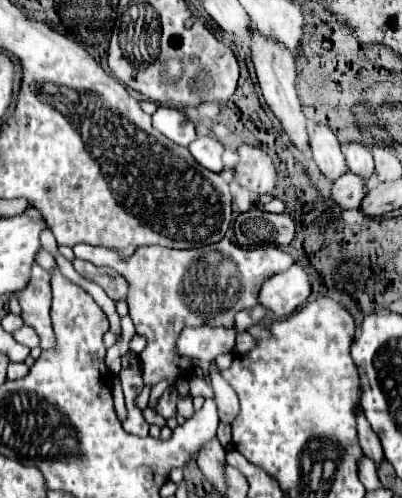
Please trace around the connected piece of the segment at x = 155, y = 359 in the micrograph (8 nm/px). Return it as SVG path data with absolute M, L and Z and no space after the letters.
M229 239L183 251L161 245L141 245L129 259L119 259L117 253L87 243L75 245L73 253L77 259L91 261L93 265L113 267L127 279L129 317L135 323L137 335L147 339L145 349L139 353L139 361L143 381L149 387L159 381L175 383L191 375L191 359L175 353L175 343L183 327L211 325L235 329L235 313L257 305L257 295L263 281L275 273L287 271L295 263L289 253L275 245L241 249Z

